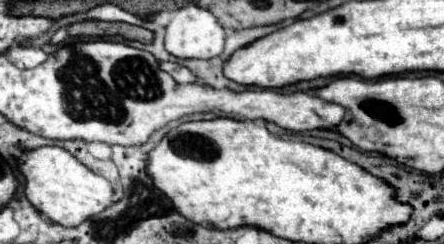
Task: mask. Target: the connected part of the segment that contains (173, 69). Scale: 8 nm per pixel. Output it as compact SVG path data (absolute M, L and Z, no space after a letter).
M162 62L160 68L162 68L164 72L168 72L178 84L188 84L188 82L196 82L196 80L198 80L192 70L188 70L186 66L180 66L180 64L176 64L176 62Z

